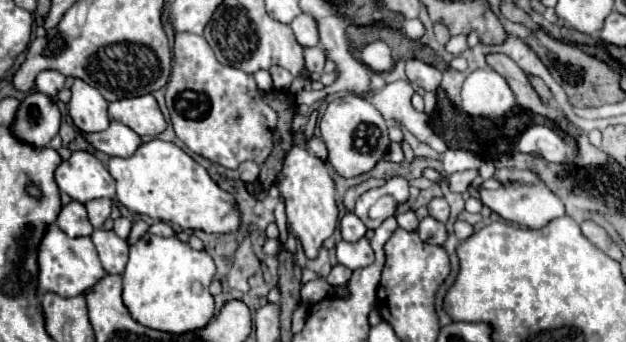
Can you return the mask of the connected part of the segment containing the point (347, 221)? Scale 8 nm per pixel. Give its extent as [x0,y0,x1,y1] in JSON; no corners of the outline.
[341,213,367,241]

